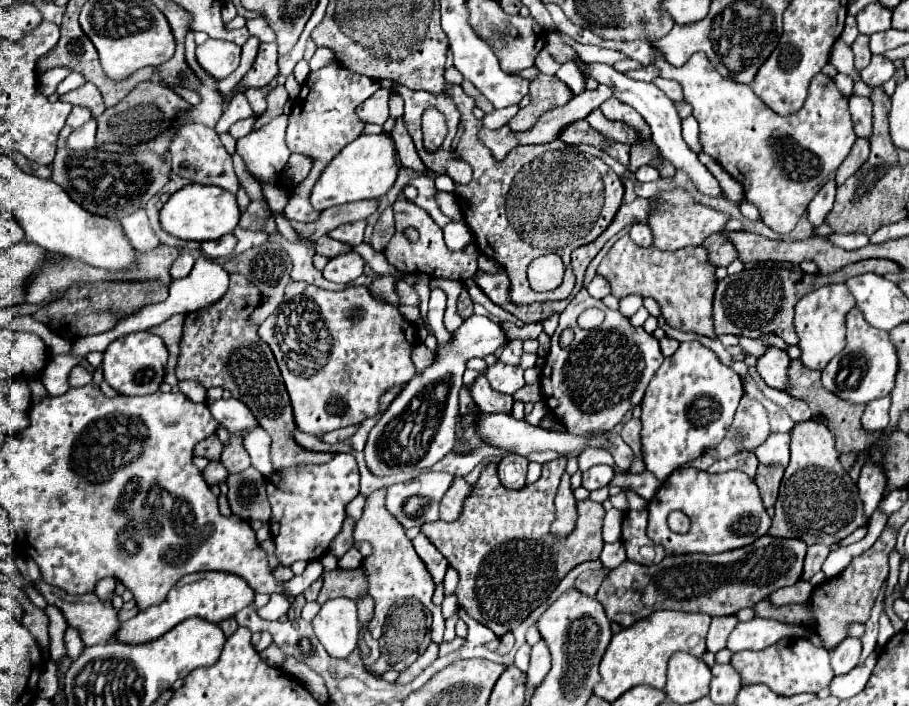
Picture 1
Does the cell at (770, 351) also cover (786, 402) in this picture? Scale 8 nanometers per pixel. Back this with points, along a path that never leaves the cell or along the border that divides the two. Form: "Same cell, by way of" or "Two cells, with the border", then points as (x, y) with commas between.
Two cells, with the border (755, 367), (757, 368), (757, 372), (761, 375), (761, 378), (763, 378), (763, 380), (771, 388), (776, 388), (777, 390), (785, 391)

